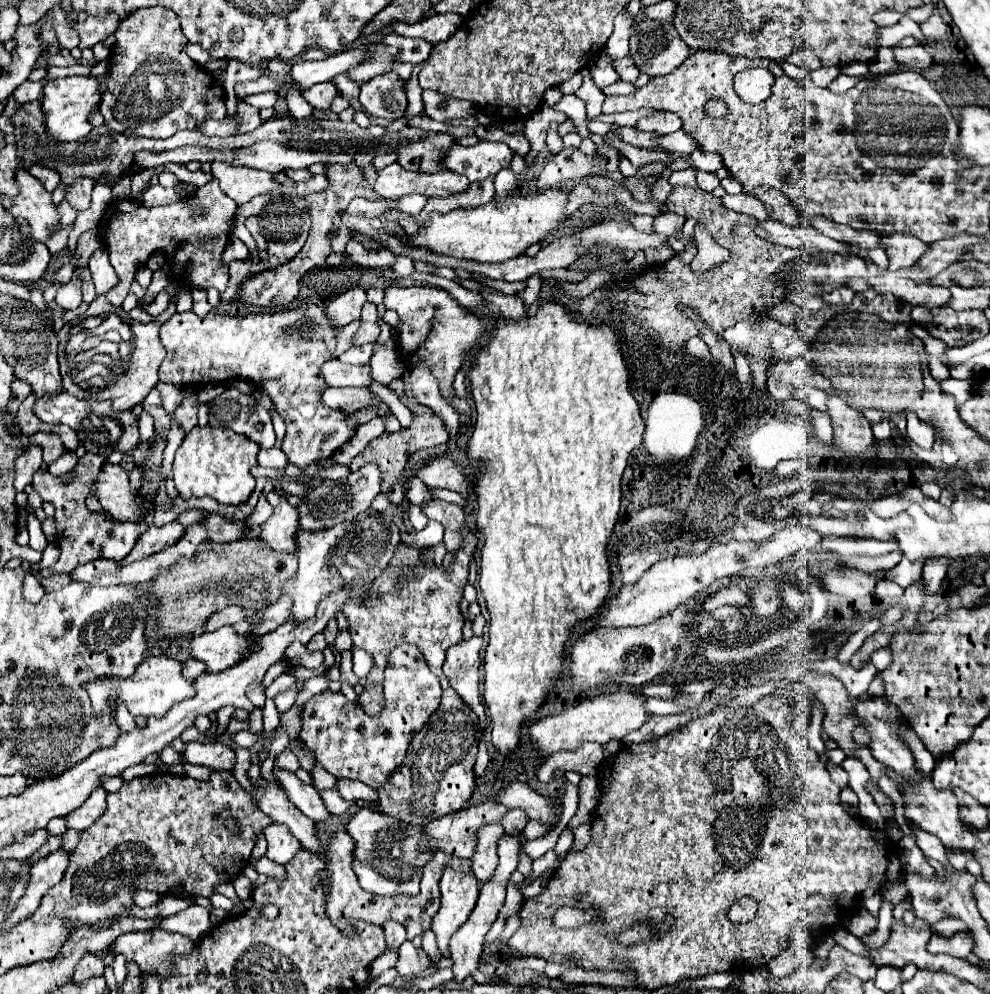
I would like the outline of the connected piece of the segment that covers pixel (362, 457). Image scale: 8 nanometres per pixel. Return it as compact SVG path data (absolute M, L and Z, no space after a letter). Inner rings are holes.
M406 400L406 406L414 412L414 422L410 428L400 428L398 432L394 434L380 434L378 438L370 440L370 446L358 454L354 458L354 462L350 464L350 470L358 470L360 466L364 466L366 462L374 462L378 464L380 468L380 486L382 486L382 494L394 504L394 506L400 506L402 500L404 500L404 468L408 464L408 458L410 454L422 450L422 448L432 448L432 446L438 446L438 444L444 444L448 442L448 432L444 428L444 422L426 406L418 406L410 400Z

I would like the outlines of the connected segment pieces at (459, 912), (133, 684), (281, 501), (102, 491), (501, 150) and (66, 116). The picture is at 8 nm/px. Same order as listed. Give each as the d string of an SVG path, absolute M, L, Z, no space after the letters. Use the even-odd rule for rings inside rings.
M446 868L440 880L440 894L442 894L442 906L432 920L432 930L436 934L440 954L444 958L450 958L450 948L448 948L450 936L472 914L478 902L480 886L474 876L462 872L450 872L450 868Z
M166 656L146 658L136 668L136 672L126 680L94 680L94 682L86 684L86 690L88 690L90 700L94 704L94 712L104 712L112 704L116 704L116 706L126 704L126 708L134 716L142 714L146 718L148 716L164 716L172 704L196 694L192 680L182 676L182 662L176 662L176 660L166 658ZM112 698L116 698L116 700L112 702Z
M276 492L268 494L272 504L272 516L260 526L258 540L276 552L294 552L294 534L298 532L298 512L286 498Z
M104 464L100 468L90 496L96 496L102 508L118 522L144 520L150 510L142 504L142 500L138 500L138 492L130 490L128 472L118 464Z
M480 140L474 146L452 144L442 158L442 166L450 172L466 176L470 182L496 176L502 168L510 166L512 150L502 142Z
M68 76L50 80L42 90L42 112L44 112L44 126L46 134L56 142L74 142L84 138L92 126L88 124L88 114L98 108L98 100L102 98L98 92L98 80L86 76Z

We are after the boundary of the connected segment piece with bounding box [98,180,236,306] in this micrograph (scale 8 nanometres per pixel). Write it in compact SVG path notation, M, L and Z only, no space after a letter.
M218 180L204 184L192 196L186 196L184 202L174 202L150 210L136 200L116 200L114 212L110 214L108 206L98 226L100 240L104 242L110 256L110 264L120 278L120 284L112 288L106 298L113 306L122 306L134 280L134 272L142 268L156 252L166 256L166 266L172 270L176 280L184 280L192 288L216 288L220 292L226 290L228 268L222 262L222 252L230 238L234 212L236 204L220 190Z

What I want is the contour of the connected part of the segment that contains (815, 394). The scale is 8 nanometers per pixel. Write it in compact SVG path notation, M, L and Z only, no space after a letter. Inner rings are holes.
M811 389L805 398L802 399L806 405L818 409L822 412L827 410L827 405L824 402L824 392L816 389Z

